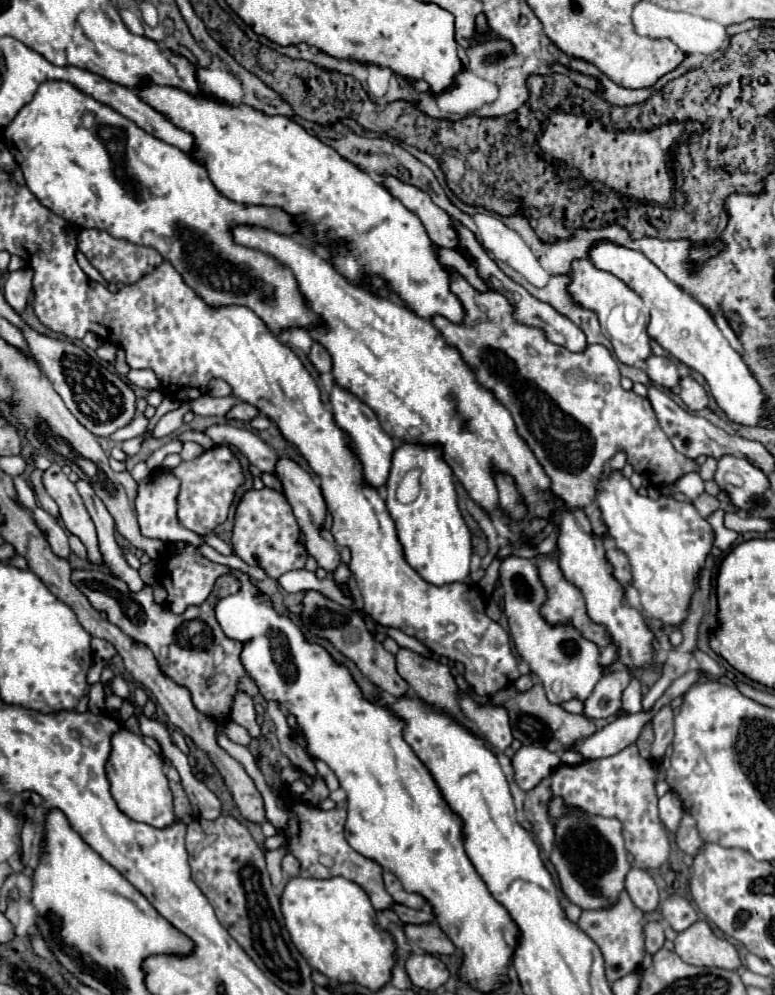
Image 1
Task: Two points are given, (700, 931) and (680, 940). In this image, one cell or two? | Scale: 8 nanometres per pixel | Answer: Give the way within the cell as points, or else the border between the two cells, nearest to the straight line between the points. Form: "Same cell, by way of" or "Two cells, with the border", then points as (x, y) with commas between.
Same cell, by way of (690, 935)

